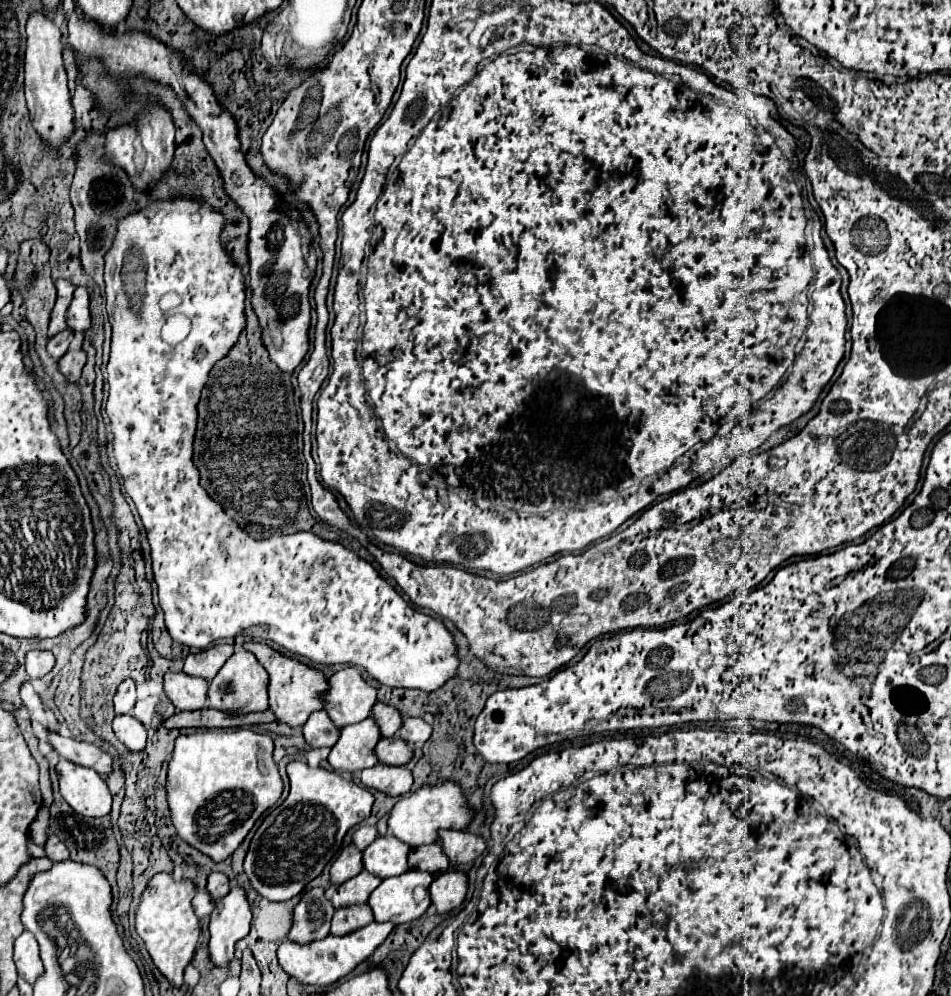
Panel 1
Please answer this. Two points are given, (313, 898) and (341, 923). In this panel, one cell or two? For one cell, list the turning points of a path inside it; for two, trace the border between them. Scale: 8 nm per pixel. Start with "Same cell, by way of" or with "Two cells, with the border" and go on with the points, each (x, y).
Two cells, with the border (330, 934), (330, 922), (336, 910)

